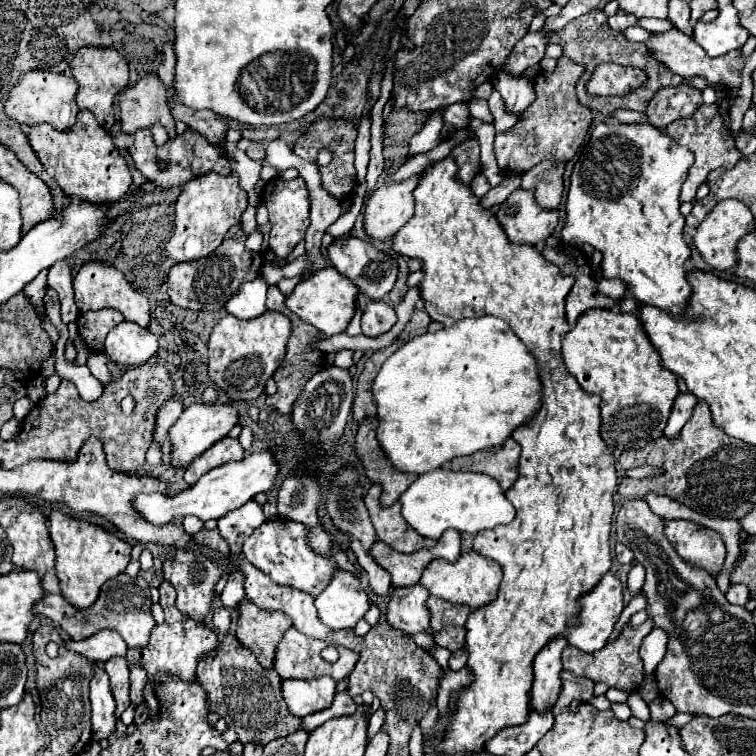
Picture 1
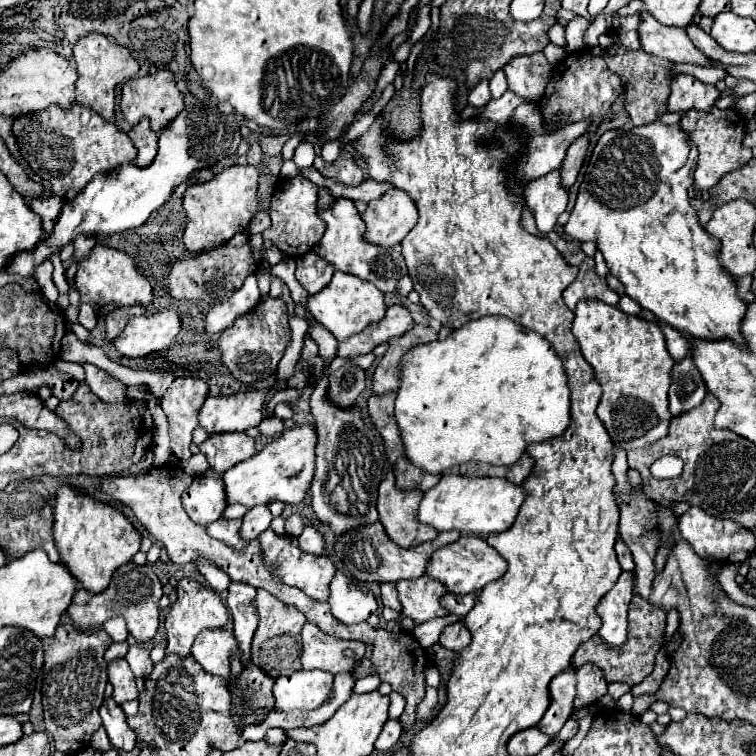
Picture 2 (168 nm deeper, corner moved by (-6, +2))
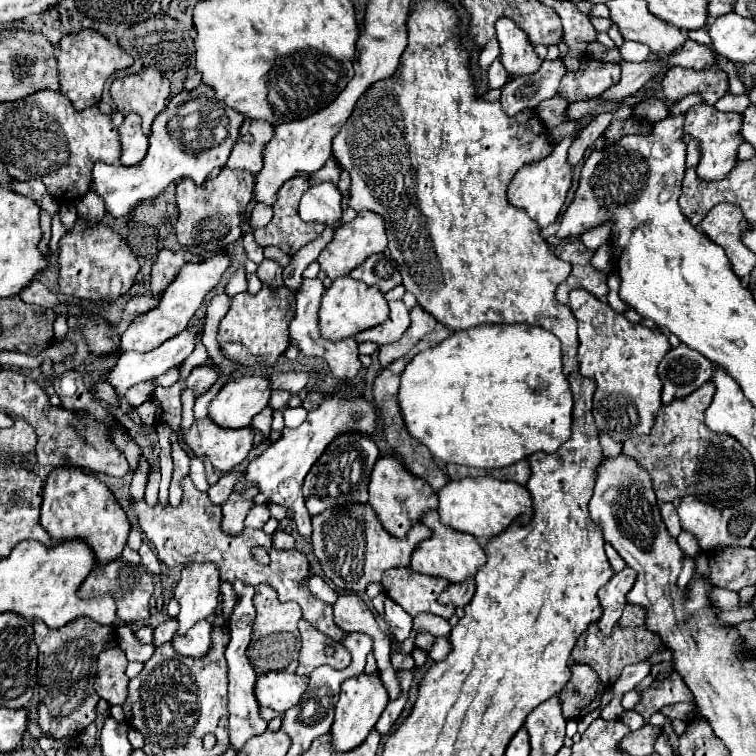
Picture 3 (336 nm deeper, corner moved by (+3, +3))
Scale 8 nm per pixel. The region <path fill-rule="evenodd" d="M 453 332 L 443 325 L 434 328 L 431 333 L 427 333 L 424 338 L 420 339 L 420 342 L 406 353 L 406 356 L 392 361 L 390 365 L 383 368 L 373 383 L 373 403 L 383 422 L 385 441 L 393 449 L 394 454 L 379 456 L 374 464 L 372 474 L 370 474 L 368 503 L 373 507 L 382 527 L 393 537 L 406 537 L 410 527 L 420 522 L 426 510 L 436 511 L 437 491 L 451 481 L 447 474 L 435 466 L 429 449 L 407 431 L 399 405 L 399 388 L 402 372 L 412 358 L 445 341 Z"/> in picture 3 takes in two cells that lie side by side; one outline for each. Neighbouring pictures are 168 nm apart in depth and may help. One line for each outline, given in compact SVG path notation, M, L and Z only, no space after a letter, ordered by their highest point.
M443 325L434 328L431 333L427 333L424 338L420 339L420 342L415 345L410 352L406 353L406 356L402 356L400 359L392 361L390 365L383 368L382 372L380 372L373 383L373 403L375 403L379 418L383 422L385 441L388 443L390 448L393 449L394 455L403 462L405 469L407 469L410 474L429 481L430 486L432 486L432 488L436 491L444 488L451 480L447 474L435 466L433 462L433 455L431 455L429 449L427 449L426 446L423 446L423 443L414 439L412 434L407 431L404 424L404 418L402 416L402 410L400 410L399 405L399 388L402 372L404 372L404 368L406 368L406 365L410 363L412 358L418 355L418 353L425 352L427 349L433 348L438 345L438 343L445 341L446 338L453 334L453 332L453 330L450 330Z
M384 455L379 456L372 468L368 503L373 507L382 527L390 535L404 538L410 527L420 522L426 510L437 510L438 492L430 486L429 481L410 474L396 455Z

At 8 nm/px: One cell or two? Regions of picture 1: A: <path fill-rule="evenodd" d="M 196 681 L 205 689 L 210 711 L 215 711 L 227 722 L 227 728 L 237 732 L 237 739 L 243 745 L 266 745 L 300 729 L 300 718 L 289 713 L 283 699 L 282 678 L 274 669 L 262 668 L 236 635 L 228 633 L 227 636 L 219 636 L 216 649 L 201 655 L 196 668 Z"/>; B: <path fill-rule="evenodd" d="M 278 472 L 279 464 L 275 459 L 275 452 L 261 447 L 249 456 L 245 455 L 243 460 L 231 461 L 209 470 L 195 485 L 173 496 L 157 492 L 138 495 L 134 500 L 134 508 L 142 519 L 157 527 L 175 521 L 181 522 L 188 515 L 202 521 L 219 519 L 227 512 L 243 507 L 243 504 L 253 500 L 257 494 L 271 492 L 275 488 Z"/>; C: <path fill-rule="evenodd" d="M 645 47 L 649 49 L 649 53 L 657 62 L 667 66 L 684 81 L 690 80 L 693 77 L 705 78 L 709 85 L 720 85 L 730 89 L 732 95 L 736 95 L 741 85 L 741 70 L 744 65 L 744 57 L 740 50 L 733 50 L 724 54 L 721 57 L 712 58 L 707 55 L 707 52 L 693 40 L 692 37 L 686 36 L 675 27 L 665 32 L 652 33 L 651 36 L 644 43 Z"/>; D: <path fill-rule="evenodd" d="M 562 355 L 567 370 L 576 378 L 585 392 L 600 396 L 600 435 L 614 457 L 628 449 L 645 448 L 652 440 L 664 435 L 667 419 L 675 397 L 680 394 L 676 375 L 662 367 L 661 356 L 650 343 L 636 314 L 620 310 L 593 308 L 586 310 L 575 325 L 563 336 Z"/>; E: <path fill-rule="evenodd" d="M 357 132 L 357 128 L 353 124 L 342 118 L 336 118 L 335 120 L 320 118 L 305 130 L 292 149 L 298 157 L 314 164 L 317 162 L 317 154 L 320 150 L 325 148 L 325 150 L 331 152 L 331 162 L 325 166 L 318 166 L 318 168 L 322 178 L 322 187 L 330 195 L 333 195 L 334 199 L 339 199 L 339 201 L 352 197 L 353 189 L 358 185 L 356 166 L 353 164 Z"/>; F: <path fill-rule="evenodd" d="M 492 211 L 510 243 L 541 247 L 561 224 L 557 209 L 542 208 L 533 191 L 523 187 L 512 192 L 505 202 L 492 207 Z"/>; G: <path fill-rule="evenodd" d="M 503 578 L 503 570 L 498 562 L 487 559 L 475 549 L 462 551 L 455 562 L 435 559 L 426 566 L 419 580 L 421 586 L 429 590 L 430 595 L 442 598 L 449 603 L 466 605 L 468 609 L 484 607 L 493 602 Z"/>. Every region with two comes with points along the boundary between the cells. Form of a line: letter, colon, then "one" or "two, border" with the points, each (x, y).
A: one
B: one
C: one
D: one
E: one
F: one
G: one

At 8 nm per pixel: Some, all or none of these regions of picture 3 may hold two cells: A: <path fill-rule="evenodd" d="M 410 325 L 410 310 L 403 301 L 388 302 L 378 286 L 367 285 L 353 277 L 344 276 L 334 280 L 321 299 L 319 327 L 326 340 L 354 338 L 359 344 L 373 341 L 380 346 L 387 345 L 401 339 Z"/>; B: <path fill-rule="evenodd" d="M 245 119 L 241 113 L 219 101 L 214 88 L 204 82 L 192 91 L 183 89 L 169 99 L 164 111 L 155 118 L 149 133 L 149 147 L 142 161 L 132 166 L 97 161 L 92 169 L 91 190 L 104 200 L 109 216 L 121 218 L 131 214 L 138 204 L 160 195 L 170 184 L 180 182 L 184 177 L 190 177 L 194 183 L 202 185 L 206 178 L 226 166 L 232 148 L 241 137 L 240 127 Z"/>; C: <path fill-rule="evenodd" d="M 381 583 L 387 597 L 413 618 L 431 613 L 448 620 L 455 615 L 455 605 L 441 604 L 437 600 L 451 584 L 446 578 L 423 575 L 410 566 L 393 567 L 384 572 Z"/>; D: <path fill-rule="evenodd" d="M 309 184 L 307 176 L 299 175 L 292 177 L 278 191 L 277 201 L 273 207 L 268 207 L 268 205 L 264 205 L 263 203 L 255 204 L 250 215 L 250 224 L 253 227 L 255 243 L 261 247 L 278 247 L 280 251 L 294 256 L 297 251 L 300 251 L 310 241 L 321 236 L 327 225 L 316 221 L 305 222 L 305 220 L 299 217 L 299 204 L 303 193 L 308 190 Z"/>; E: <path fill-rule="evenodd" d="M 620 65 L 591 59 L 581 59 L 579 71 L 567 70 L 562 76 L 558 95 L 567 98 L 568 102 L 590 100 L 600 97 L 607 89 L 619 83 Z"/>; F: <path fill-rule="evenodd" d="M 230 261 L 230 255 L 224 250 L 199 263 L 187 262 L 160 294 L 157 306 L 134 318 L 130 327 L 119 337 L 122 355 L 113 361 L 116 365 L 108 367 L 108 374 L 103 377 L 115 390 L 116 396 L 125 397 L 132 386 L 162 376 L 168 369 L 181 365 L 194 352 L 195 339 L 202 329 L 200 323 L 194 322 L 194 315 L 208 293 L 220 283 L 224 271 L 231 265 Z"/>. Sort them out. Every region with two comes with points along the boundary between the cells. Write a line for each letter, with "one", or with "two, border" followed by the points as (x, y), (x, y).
A: two, border (389, 302), (389, 312), (382, 322), (375, 327), (361, 330), (353, 337)
B: one
C: one
D: two, border (273, 207), (271, 219), (266, 224), (253, 230)
E: one
F: two, border (194, 322), (176, 336), (162, 342), (151, 350), (146, 352), (122, 352)

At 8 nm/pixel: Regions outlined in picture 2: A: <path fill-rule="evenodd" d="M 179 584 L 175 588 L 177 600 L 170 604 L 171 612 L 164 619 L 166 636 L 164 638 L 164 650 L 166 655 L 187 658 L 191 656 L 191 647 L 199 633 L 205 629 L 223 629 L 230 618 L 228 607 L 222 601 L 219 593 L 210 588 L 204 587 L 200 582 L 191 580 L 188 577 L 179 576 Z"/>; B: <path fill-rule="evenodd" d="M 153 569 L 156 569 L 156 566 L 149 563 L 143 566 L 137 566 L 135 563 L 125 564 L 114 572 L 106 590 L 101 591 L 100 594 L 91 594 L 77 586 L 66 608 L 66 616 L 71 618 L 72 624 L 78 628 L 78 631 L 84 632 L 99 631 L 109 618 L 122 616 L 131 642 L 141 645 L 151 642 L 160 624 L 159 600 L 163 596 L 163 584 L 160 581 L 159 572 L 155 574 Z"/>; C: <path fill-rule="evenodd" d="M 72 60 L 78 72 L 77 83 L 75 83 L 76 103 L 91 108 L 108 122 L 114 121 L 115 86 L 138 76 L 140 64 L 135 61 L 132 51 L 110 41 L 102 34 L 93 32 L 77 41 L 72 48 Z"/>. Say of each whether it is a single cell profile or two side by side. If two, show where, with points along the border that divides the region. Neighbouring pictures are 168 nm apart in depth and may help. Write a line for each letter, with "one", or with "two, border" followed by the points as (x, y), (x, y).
A: one
B: one
C: one

